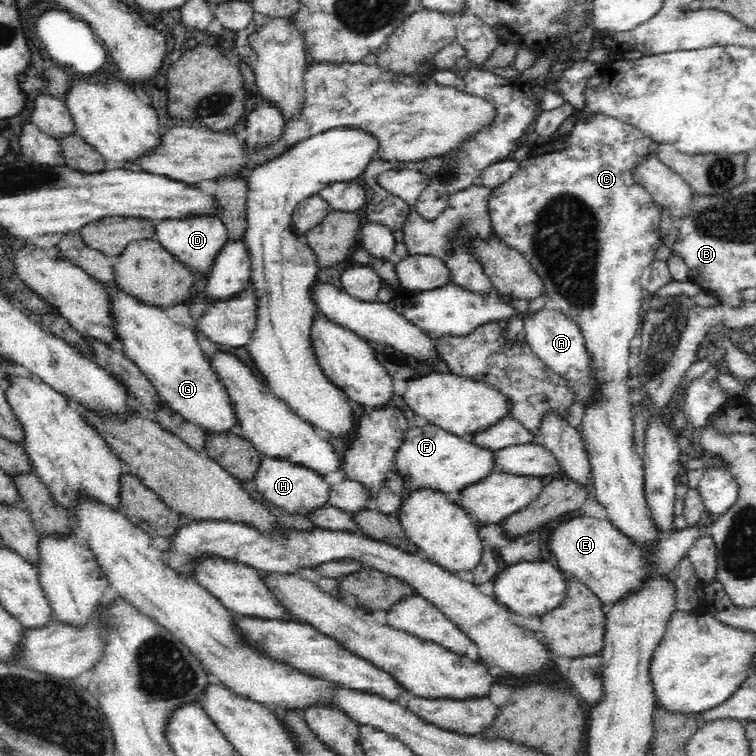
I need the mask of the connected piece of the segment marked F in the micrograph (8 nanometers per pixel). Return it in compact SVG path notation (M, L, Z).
M428 423L406 431L404 442L395 456L395 469L404 479L406 492L418 487L432 487L445 492L448 500L456 502L464 488L495 472L494 456L494 449L478 446L469 438L456 436Z

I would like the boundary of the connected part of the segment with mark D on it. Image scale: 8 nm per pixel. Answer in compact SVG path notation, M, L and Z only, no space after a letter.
M204 216L155 223L155 240L182 263L196 280L202 280L210 276L218 254L221 254L222 248L229 239L220 217Z

